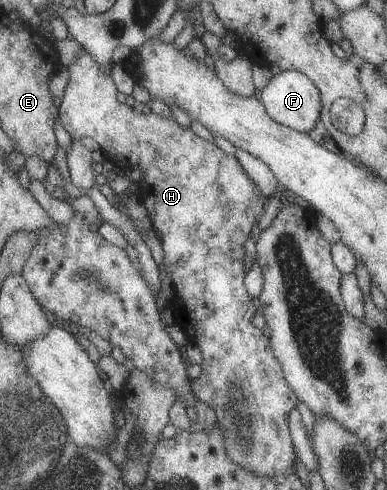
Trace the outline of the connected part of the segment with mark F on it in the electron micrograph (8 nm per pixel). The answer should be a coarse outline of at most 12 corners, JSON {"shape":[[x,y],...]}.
{"shape":[[295,70],[272,75],[259,101],[301,133],[323,112],[318,89]]}

